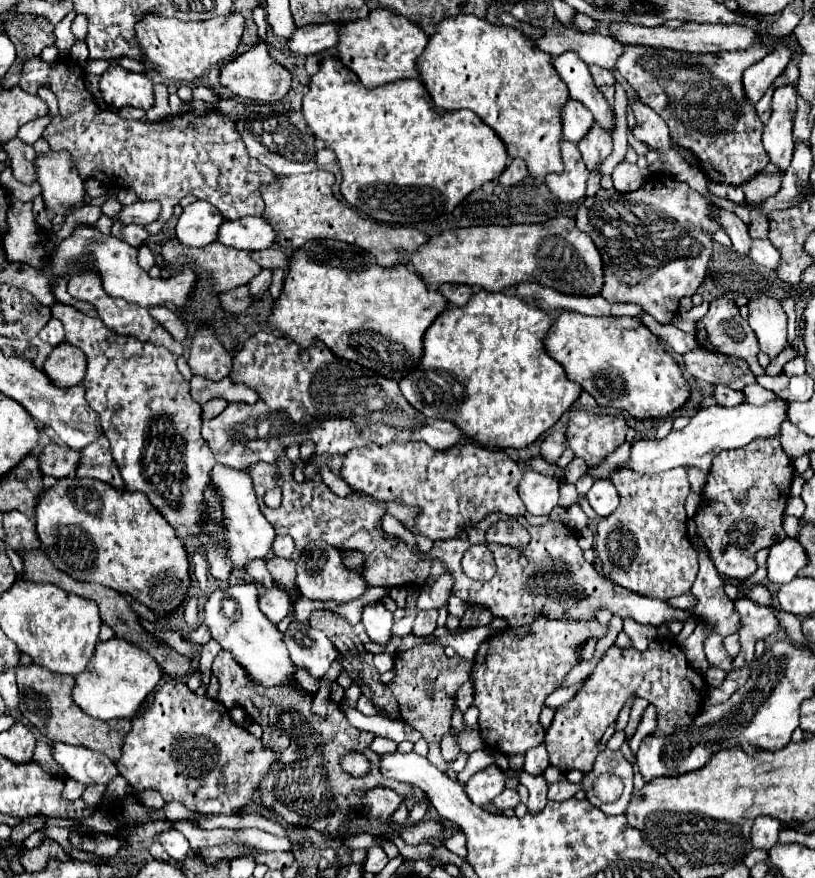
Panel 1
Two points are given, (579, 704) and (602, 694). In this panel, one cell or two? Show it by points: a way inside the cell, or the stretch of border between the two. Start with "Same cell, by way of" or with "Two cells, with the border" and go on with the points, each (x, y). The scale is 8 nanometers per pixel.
Same cell, by way of (591, 700)

